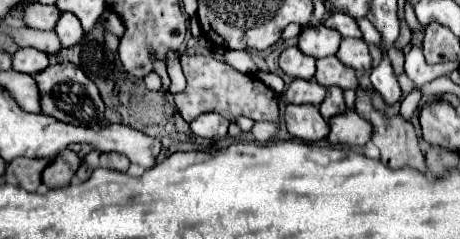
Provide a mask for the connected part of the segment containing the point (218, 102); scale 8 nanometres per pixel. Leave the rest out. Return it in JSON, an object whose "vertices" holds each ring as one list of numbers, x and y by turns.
{"vertices":[[181,55,181,67,183,75,187,79,187,87,173,95,175,107,179,115,191,123,201,113,219,113,231,123,235,123,237,117,245,115,253,121,279,121,279,97,257,77,249,73,239,73,233,67,229,67,225,61,213,59,213,57,201,57,201,55]]}

